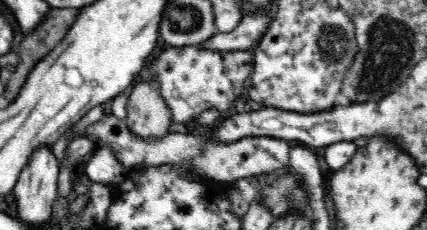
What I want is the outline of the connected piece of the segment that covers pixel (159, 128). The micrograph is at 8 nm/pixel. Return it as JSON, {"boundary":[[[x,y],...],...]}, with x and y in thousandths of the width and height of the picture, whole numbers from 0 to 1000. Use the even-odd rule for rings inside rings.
{"boundary":[[[323,343],[300,387],[297,413],[293,552],[307,587],[347,613],[382,600],[400,574],[400,483],[368,378],[349,352]]]}

